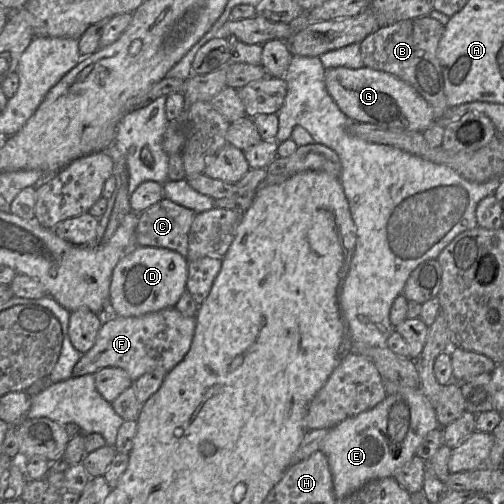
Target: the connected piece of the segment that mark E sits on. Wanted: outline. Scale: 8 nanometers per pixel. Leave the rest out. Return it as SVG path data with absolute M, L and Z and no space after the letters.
M404 388L390 394L375 407L349 417L329 429L320 445L332 473L335 496L344 499L371 480L392 477L394 472L408 463L427 434L439 428L436 411L420 388Z

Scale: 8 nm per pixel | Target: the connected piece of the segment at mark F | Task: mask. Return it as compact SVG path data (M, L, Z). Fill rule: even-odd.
M176 307L165 308L141 316L105 316L95 344L75 364L72 377L107 368L118 367L125 370L136 381L142 375L154 370L171 371L187 354L194 336L196 319L185 316Z

